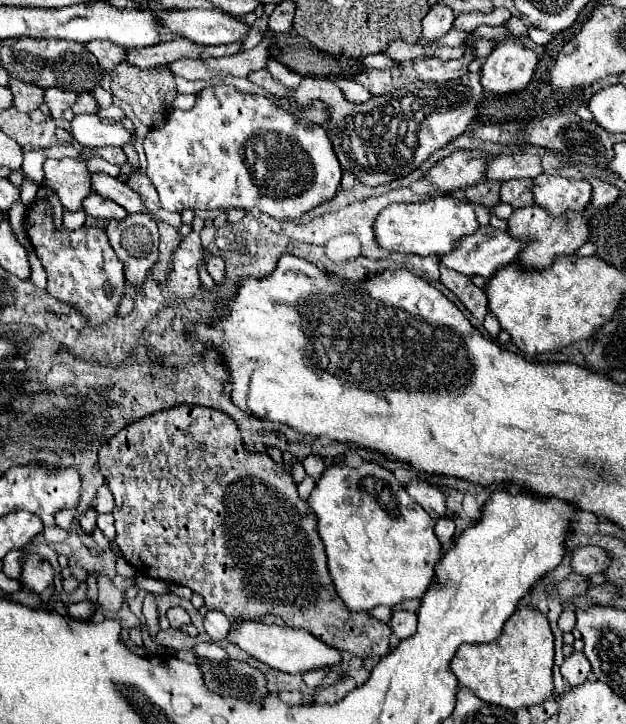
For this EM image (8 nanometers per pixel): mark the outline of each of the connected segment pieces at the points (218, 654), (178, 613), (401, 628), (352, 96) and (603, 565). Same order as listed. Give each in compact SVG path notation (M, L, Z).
M202 642L194 648L194 652L202 658L208 658L208 660L216 660L216 662L226 662L230 656L226 650L222 650L218 644L214 642Z
M170 608L166 616L168 616L172 628L182 628L182 626L190 624L190 616L188 616L188 612L184 608Z
M394 610L392 620L388 624L398 638L408 638L416 632L416 612L410 610Z
M340 78L340 80L336 80L336 84L340 86L340 90L346 92L346 98L352 100L352 102L356 102L356 104L362 104L362 102L364 102L364 96L372 96L362 84L358 84L358 82L354 82L354 80Z
M580 546L572 550L572 570L584 576L606 572L610 564L608 554L598 546Z

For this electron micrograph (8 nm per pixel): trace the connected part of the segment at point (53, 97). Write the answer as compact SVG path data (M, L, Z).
M44 90L46 92L46 104L50 106L50 112L56 120L60 120L64 116L64 110L66 108L72 108L72 104L76 102L78 94L74 92L66 92L66 90Z

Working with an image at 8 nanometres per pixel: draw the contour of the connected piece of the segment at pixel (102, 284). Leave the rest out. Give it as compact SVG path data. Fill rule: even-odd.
M36 200L30 206L24 228L26 228L30 242L48 274L48 294L58 298L64 304L74 306L86 318L88 326L102 326L106 320L110 320L116 314L116 308L120 306L120 300L124 296L124 268L122 268L122 262L118 260L118 256L114 254L104 228L86 228L84 226L74 232L68 232L64 228L56 230L54 222L52 222L52 206L48 200Z

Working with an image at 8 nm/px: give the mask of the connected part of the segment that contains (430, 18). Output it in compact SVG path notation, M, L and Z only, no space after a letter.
M434 4L422 20L420 38L424 42L432 42L432 40L444 36L452 28L452 22L454 22L452 8L448 8L446 4Z

